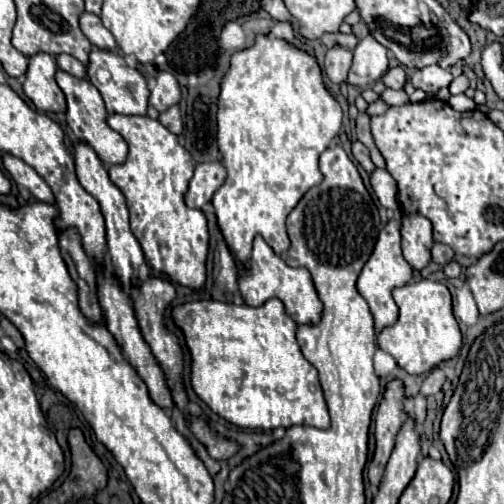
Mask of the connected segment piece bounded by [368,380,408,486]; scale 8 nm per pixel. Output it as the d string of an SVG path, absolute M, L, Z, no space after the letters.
M392 380L384 392L384 398L378 406L376 412L376 430L374 430L374 438L376 438L376 448L374 448L374 456L368 464L368 480L372 486L378 486L384 474L384 466L392 454L394 442L396 442L396 434L400 430L400 426L406 420L406 412L404 412L404 388L402 382Z

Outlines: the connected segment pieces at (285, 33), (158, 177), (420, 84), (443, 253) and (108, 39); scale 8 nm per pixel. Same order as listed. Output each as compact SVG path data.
M278 22L278 24L272 28L270 34L276 36L276 38L282 38L282 40L286 40L286 42L292 42L292 38L294 38L294 30L292 30L290 22Z
M108 116L114 128L128 144L128 158L120 166L110 166L110 180L126 196L130 226L140 242L148 266L166 274L172 282L200 290L206 284L208 224L202 210L188 208L184 194L194 172L192 156L180 146L178 136L148 116Z
M440 66L420 68L414 72L414 78L410 78L414 88L420 88L424 92L436 92L440 88L446 88L452 80L454 80L454 76L450 74L450 70L444 70Z
M436 242L434 246L432 246L432 260L436 262L436 264L448 264L450 260L454 258L454 250L450 248L450 246L444 246L444 244L440 244L440 242Z
M84 12L84 14L80 16L80 28L82 28L84 36L86 36L94 46L98 46L100 50L108 50L108 52L116 50L116 40L114 40L114 36L104 28L104 24L100 22L98 16Z

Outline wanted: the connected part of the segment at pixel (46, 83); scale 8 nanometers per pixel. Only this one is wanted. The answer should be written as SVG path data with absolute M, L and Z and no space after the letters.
M44 52L34 54L28 60L24 94L40 112L66 112L64 92L58 88L54 80L56 68L56 60Z

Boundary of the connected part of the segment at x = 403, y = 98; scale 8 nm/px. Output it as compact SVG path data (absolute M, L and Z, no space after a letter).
M385 89L385 91L380 95L380 97L389 105L389 106L400 106L410 102L408 94L402 90L392 90Z

